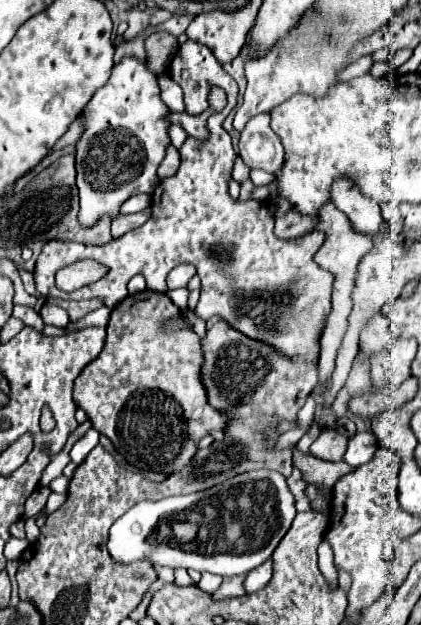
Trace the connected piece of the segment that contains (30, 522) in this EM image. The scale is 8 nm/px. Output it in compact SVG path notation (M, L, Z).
M45 507L35 516L25 520L26 538L30 544L34 544L40 535L40 528L36 526L35 520L42 515L45 515Z

